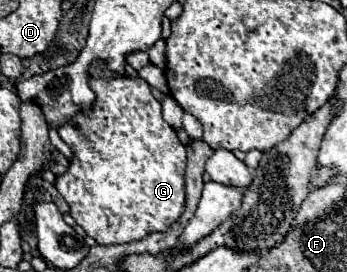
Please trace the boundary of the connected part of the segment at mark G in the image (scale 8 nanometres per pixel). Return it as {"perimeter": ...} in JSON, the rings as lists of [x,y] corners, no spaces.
{"perimeter":[[[122,75],[110,79],[92,77],[90,89],[96,95],[92,107],[82,109],[58,129],[60,139],[72,149],[74,157],[70,159],[68,169],[56,175],[54,187],[70,205],[74,221],[86,231],[86,235],[96,239],[98,245],[124,245],[140,241],[156,231],[168,231],[184,213],[186,205],[186,147],[176,137],[176,131],[164,121],[160,101],[154,99],[150,85],[144,79]]]}

